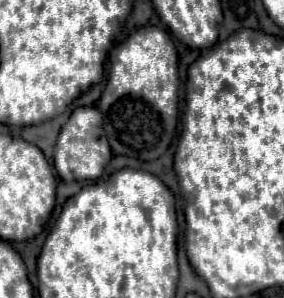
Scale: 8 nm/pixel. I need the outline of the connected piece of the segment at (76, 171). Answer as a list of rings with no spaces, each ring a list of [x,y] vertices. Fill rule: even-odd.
[[[78,107],[72,111],[70,119],[62,125],[58,133],[58,141],[54,147],[54,167],[56,173],[64,181],[84,181],[84,179],[98,179],[110,161],[112,151],[106,139],[106,133],[102,131],[102,115],[100,111],[92,107]]]

